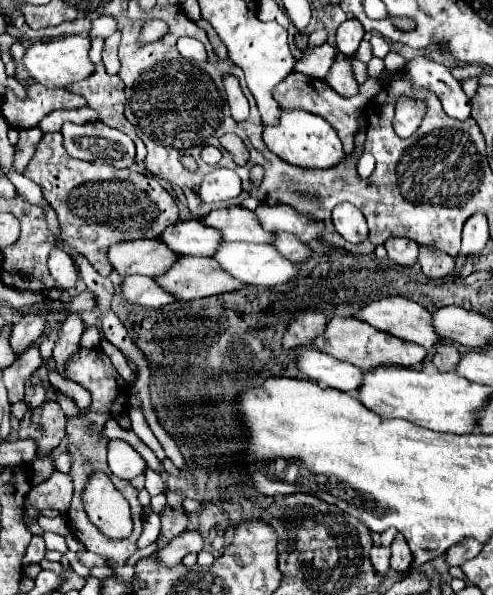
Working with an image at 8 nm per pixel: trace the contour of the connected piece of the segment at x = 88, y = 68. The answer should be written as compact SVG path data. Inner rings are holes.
M65 36L51 42L37 42L25 52L23 64L29 72L29 78L43 84L45 88L67 88L73 82L85 80L93 74L95 66L89 60L89 46L91 44L87 36Z

